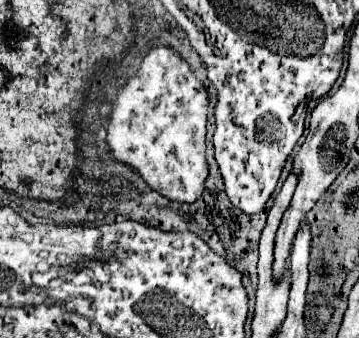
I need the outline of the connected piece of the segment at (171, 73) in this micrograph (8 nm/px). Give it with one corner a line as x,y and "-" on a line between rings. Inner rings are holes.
157,46
145,58
135,76
131,76
119,90
107,128
107,142
113,150
113,158
133,166
147,184
159,194
177,202
195,202
203,192
207,178
205,160
205,124
207,124
207,92
195,78
189,64
183,62
171,48

